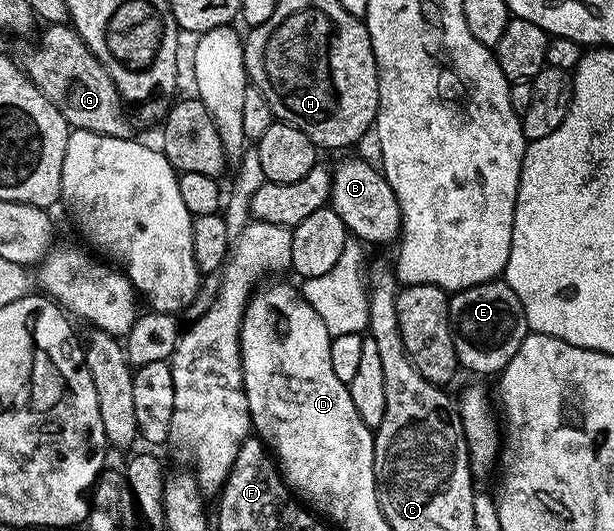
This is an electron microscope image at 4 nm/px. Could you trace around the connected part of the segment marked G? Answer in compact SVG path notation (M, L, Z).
M51 24L46 27L47 31L39 38L39 43L27 54L27 59L22 59L21 65L27 74L45 92L45 96L65 116L68 126L76 130L88 130L98 134L108 134L114 138L124 137L128 133L127 122L123 119L124 103L121 101L117 88L101 64L97 56L81 40L81 36L76 32L75 27L70 24Z

